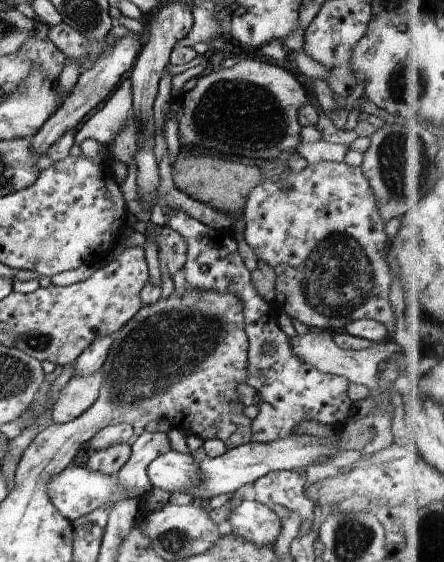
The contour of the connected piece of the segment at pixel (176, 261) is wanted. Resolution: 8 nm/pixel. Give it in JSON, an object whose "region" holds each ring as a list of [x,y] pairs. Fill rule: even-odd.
{"region":[[[155,228],[153,230],[154,242],[159,247],[159,265],[161,276],[167,274],[173,277],[177,272],[184,268],[186,264],[186,243],[182,235],[168,228]]]}

